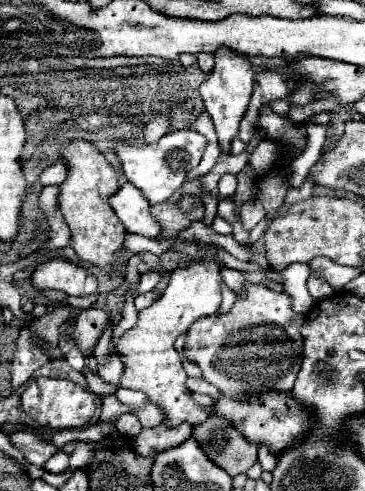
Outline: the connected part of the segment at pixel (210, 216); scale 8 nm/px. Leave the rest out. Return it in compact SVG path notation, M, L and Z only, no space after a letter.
M202 188L202 202L205 203L203 222L207 225L211 225L215 215L217 214L217 201L206 193L204 188Z

